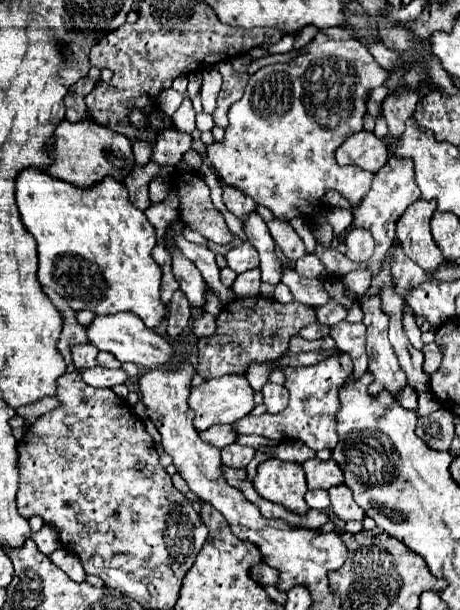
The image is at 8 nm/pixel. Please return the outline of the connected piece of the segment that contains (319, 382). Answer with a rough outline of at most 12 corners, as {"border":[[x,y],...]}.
{"border":[[336,354],[282,368],[290,404],[246,416],[238,434],[302,440],[314,452],[338,444],[338,390],[352,358]]}

